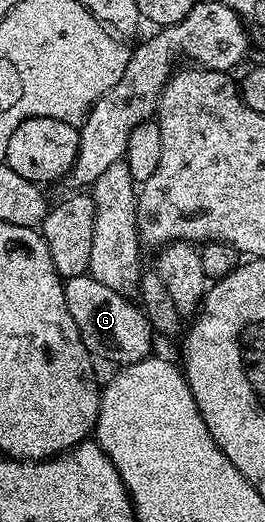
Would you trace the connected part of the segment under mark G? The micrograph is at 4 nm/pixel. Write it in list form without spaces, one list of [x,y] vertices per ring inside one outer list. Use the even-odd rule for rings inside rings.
[[[89,272],[72,276],[64,282],[64,304],[76,320],[76,328],[84,340],[86,349],[95,359],[107,358],[114,364],[139,362],[151,357],[156,335],[146,318],[146,311],[137,301],[120,292],[112,292],[108,284],[100,284]]]

